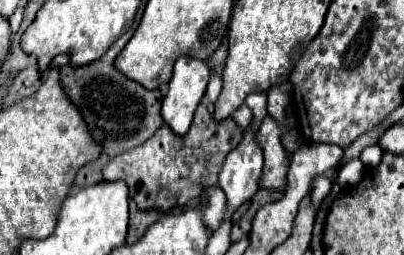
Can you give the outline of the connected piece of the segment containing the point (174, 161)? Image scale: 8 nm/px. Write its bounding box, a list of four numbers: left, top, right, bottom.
[103,102,241,212]

